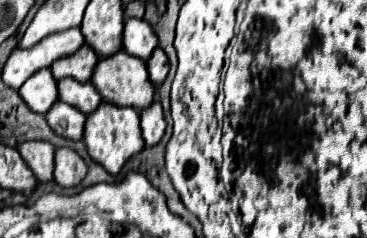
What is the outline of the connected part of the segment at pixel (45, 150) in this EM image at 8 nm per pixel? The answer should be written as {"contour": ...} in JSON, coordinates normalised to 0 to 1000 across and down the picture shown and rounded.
{"contour":[[[65,597],[49,613],[49,639],[60,647],[65,681],[82,697],[82,714],[98,731],[109,765],[142,765],[147,756],[147,639],[153,622],[136,597]]]}

